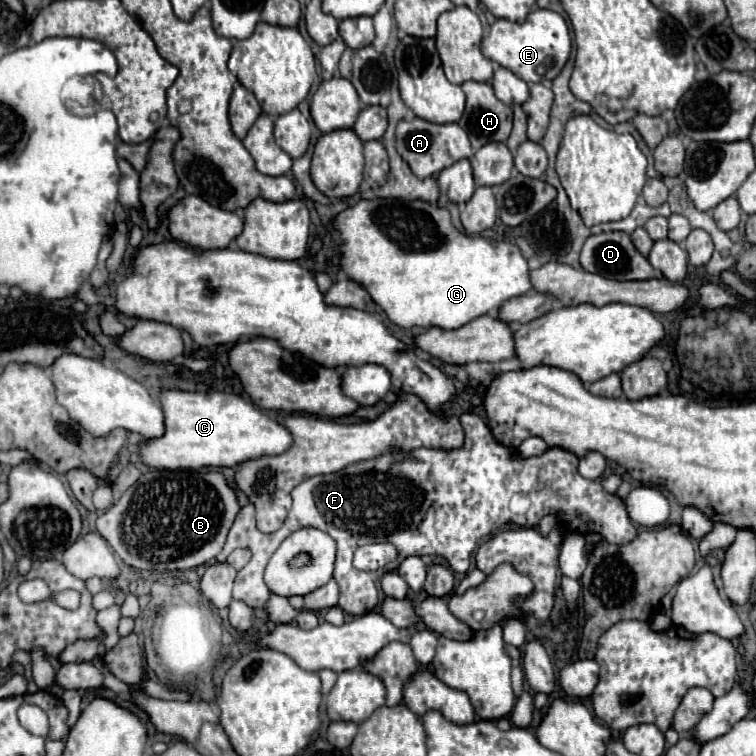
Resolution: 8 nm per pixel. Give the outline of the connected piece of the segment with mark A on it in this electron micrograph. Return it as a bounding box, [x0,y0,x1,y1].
[396,118,472,178]

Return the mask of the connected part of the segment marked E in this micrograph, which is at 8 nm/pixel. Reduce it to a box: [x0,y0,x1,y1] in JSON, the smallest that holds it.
[482,10,570,82]

